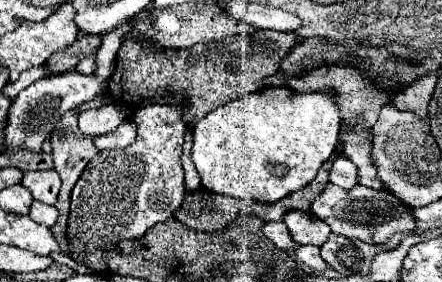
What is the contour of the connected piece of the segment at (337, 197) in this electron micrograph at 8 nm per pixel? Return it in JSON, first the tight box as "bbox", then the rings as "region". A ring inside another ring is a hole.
{"bbox":[312,183,416,245],"region":[[[328,183],[324,193],[312,203],[312,213],[326,221],[336,235],[344,235],[350,239],[360,239],[364,243],[380,245],[386,243],[392,235],[404,231],[416,231],[416,217],[412,215],[410,205],[404,205],[398,197],[394,197],[386,189],[368,189],[358,185],[350,191],[340,189],[338,185]]]}

